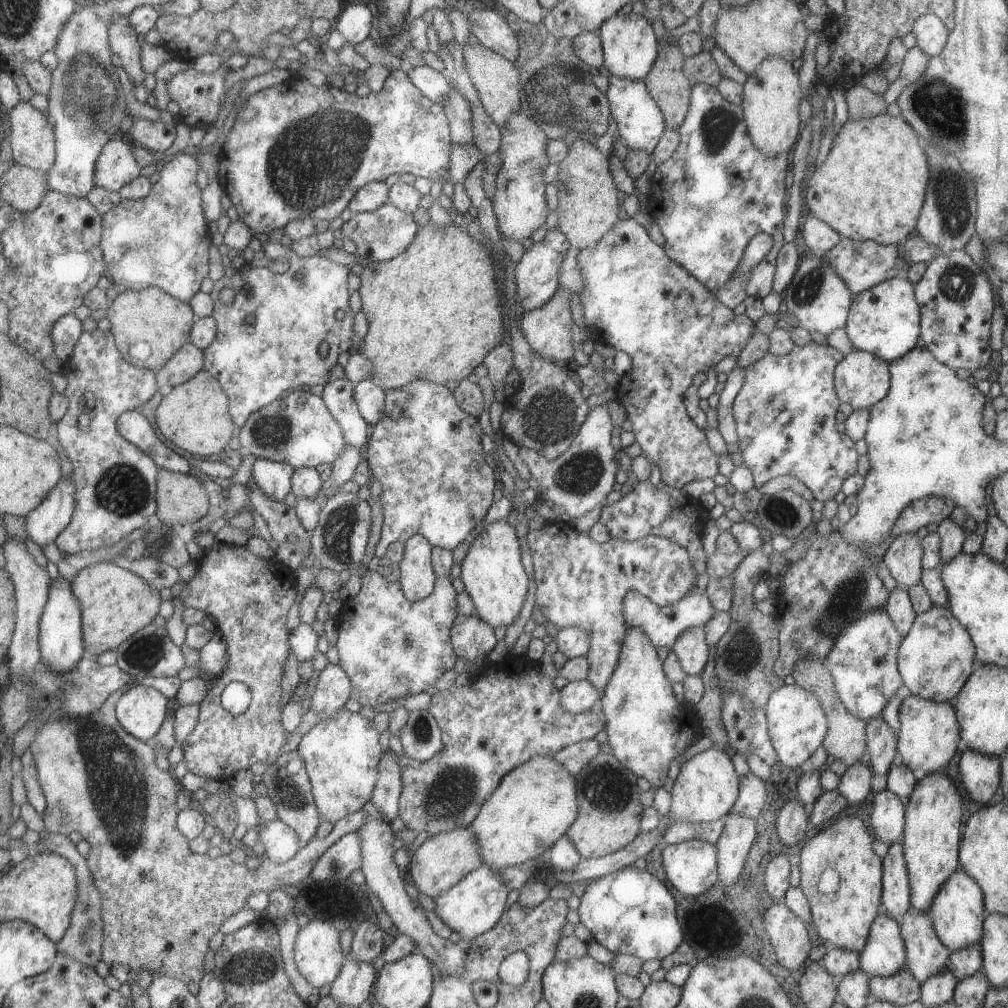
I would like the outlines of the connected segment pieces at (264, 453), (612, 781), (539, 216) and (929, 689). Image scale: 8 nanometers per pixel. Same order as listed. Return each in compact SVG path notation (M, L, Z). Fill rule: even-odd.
M301 388L254 412L238 430L237 437L243 451L248 451L257 458L284 460L296 469L301 467L317 469L323 463L333 465L339 452L344 451L345 446L349 445L341 425L323 397L315 396Z
M599 752L575 774L574 779L578 809L566 835L580 856L596 859L629 844L640 831L638 826L643 809L639 803L641 791L635 783L637 777L611 752Z
M520 110L512 112L500 128L501 166L496 172L496 190L493 196L492 209L500 232L511 240L521 242L531 232L545 223L547 204L545 203L545 182L542 172L549 164L546 157L545 134L537 123L527 118Z
M931 605L924 613L916 614L907 634L901 639L896 656L896 665L902 684L914 695L932 701L953 702L954 696L959 692L967 677L971 674L975 664L975 651L969 633L961 626L961 623L951 614L947 607ZM939 620L947 620L947 630L940 632L937 629Z

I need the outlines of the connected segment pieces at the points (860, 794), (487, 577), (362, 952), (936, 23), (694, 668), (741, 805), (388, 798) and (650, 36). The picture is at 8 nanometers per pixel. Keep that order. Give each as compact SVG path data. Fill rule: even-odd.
M865 760L851 763L840 776L837 790L843 798L850 804L861 802L867 793L871 791L872 770Z
M500 519L487 524L474 537L460 562L459 578L474 604L473 615L483 619L493 630L498 626L507 627L517 618L527 594L527 575L521 566L520 551L515 529Z
M369 920L359 923L353 936L350 956L374 964L375 957L383 950L383 931Z
M934 14L918 16L912 22L910 32L915 36L915 44L927 57L937 56L948 37L946 26Z
M701 627L683 630L675 639L671 650L686 675L699 676L708 657L708 645Z
M748 771L745 775L738 777L738 797L731 805L729 813L737 813L755 819L765 808L766 798L767 791L763 778Z
M390 749L383 752L378 769L378 782L374 786L371 802L379 816L389 822L398 814L398 798L402 789L400 766Z
M632 12L621 16L616 14L602 22L597 33L602 46L604 66L610 74L642 81L655 60L658 47L658 39L650 22L643 15Z

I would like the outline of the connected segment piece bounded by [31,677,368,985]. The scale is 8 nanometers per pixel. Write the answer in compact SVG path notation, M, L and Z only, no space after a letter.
M133 677L126 687L116 690L108 699L105 705L94 713L91 717L80 717L79 719L73 719L66 715L61 715L59 712L51 714L46 721L46 724L40 727L31 743L35 743L39 748L39 752L33 755L35 764L37 766L38 781L41 786L41 790L45 794L47 805L44 814L44 821L47 828L53 833L59 833L60 835L68 835L76 830L79 832L89 844L91 844L91 851L89 855L89 864L91 870L94 872L96 887L102 892L102 916L104 918L104 945L102 960L110 965L122 964L129 970L148 970L153 974L163 974L171 977L179 977L183 979L188 985L195 982L199 984L205 973L205 956L209 954L209 942L211 938L219 932L219 928L225 924L227 918L231 918L233 914L237 914L239 910L243 910L248 907L249 897L255 891L267 891L276 890L284 884L290 890L291 885L301 882L304 878L307 878L314 871L315 865L319 862L320 856L334 843L337 842L342 836L347 833L358 831L359 828L365 823L367 812L359 810L359 812L353 812L349 817L342 818L341 821L336 822L333 832L327 838L320 839L319 837L313 837L306 845L303 845L302 849L289 861L283 864L275 863L269 858L260 858L259 868L253 873L244 863L237 863L231 860L231 856L221 855L216 859L209 858L206 855L193 854L191 848L189 848L189 839L186 838L186 834L183 834L182 830L177 828L177 816L179 816L180 810L177 808L177 792L179 792L179 784L177 780L173 778L173 773L164 771L159 768L157 762L157 755L155 746L150 742L138 739L133 736L119 720L116 712L116 706L121 700L121 697L130 691L133 687L140 684L139 677Z

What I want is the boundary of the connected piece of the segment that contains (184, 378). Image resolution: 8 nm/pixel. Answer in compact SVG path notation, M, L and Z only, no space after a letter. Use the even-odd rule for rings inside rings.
M192 341L186 342L156 373L159 394L162 398L171 394L177 386L185 384L205 366L205 351Z

